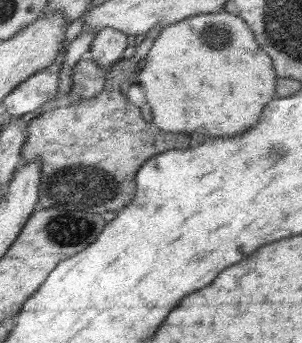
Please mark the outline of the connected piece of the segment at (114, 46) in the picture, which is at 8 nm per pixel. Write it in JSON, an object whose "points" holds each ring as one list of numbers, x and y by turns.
{"points":[[106,26,95,34,87,57,101,68,108,70,123,58,122,54,129,46,127,37,120,30]]}

